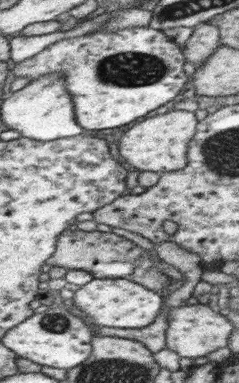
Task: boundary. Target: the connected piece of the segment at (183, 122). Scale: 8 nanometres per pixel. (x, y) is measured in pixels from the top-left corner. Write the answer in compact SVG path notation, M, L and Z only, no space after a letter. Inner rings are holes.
M172 110L150 117L132 129L128 129L120 141L122 157L141 172L172 172L184 168L188 163L188 141L193 139L197 125L192 111Z

